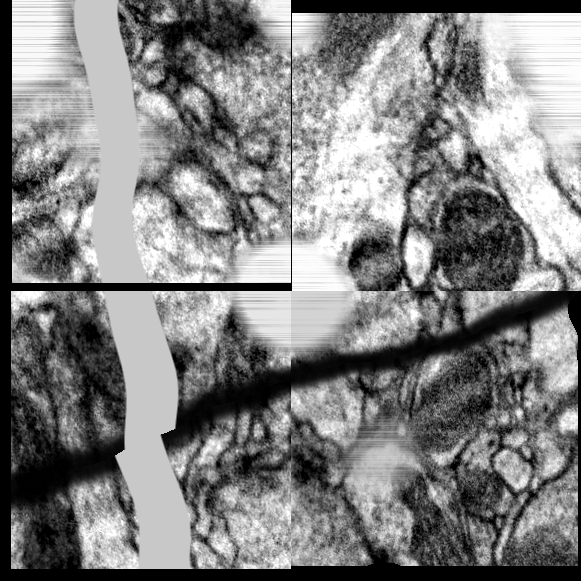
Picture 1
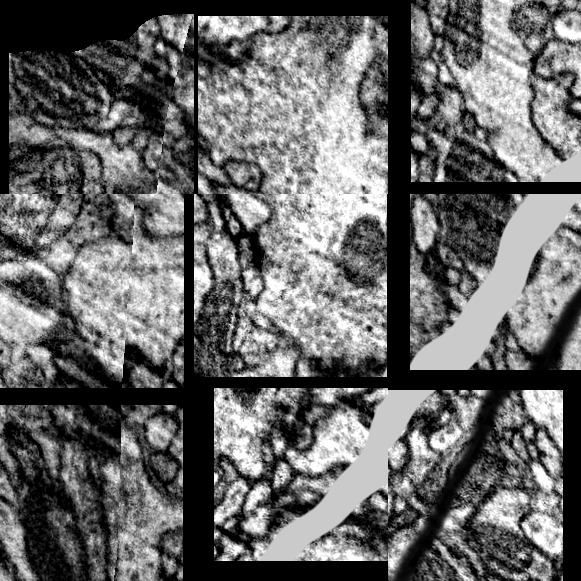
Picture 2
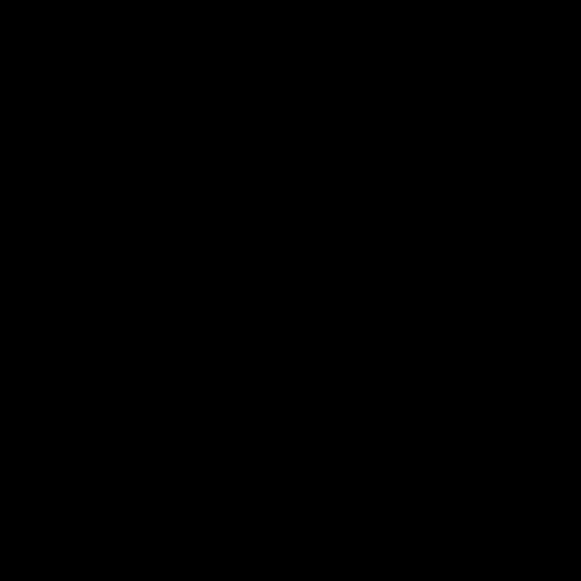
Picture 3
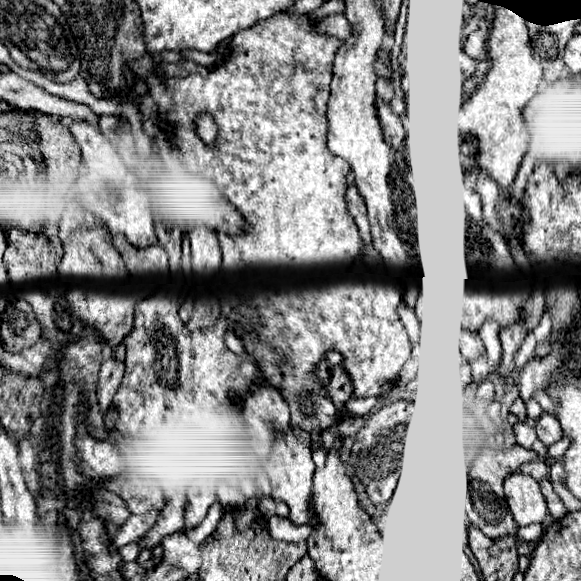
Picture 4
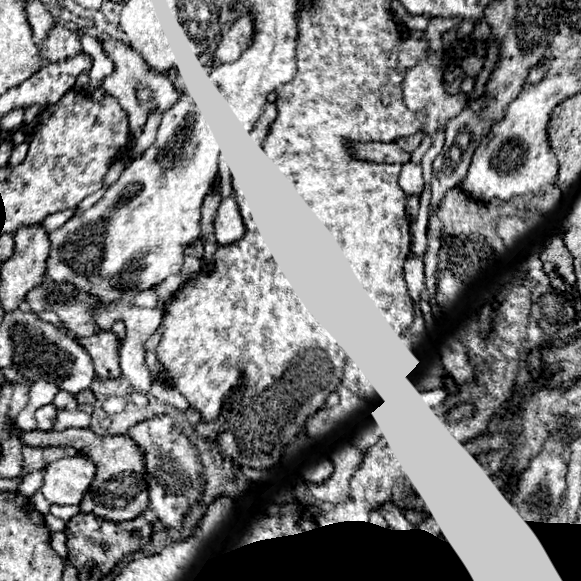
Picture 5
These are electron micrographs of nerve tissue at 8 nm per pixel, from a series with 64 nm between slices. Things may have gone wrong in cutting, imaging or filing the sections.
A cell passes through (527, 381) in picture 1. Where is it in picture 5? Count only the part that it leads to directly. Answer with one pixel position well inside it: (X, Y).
(45, 417)

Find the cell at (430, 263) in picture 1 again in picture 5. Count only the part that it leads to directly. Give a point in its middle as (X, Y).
(228, 224)

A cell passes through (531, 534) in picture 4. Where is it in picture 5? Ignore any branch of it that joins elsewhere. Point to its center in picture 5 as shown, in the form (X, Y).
(61, 513)

